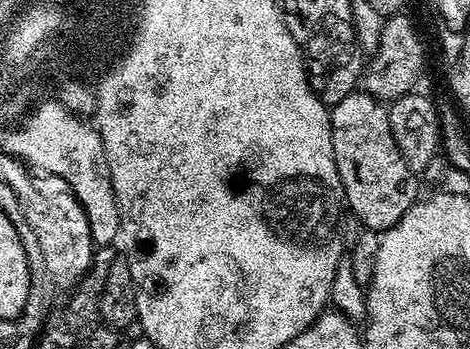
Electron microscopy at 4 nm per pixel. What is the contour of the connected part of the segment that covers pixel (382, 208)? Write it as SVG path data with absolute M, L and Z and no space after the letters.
M365 91L350 93L340 103L330 109L330 130L332 131L332 151L336 159L336 171L340 171L340 183L345 204L349 212L356 214L363 226L375 231L390 229L419 200L419 178L404 163L404 155L400 155L400 147L396 147L396 139L390 126L390 111L377 97L371 97Z

